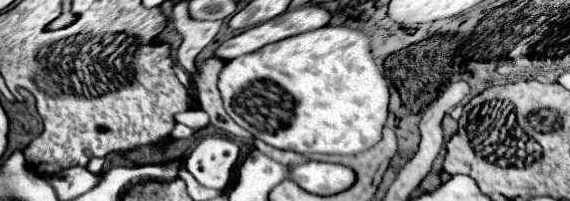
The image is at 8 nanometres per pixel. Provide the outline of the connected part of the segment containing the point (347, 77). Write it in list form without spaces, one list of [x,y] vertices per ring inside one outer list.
[[[323,26],[319,30],[267,44],[263,50],[255,50],[247,56],[233,58],[223,66],[217,88],[225,112],[241,128],[273,148],[299,154],[357,154],[381,140],[381,130],[387,120],[387,80],[373,62],[369,38],[347,26]]]

